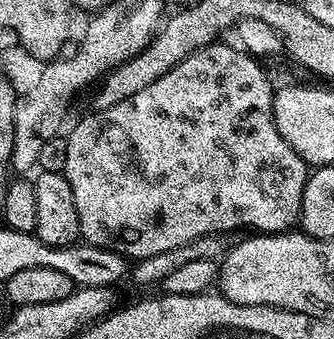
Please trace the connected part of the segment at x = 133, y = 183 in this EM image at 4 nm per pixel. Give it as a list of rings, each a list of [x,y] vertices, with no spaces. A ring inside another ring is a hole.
[[[216,42],[206,44],[203,48],[196,48],[193,54],[189,54],[180,64],[173,66],[173,70],[169,70],[165,74],[161,74],[161,78],[157,78],[157,82],[149,82],[149,86],[145,86],[145,90],[137,90],[137,94],[133,94],[133,98],[125,98],[125,102],[117,102],[117,106],[109,106],[100,112],[92,111],[91,116],[87,116],[84,120],[79,120],[75,124],[75,129],[69,132],[67,136],[67,157],[65,158],[65,170],[63,175],[67,177],[69,186],[73,186],[73,202],[77,202],[77,218],[79,219],[79,235],[86,243],[93,247],[106,248],[108,252],[118,252],[124,258],[134,258],[135,260],[144,260],[153,254],[165,254],[165,250],[177,250],[177,246],[185,246],[194,240],[200,240],[203,236],[219,236],[223,232],[235,232],[238,228],[251,228],[255,234],[270,234],[273,232],[285,232],[294,229],[300,223],[303,214],[303,195],[305,194],[305,186],[307,185],[307,177],[309,175],[309,165],[299,157],[297,150],[293,150],[293,146],[289,144],[281,136],[278,126],[275,124],[275,114],[273,112],[273,87],[267,81],[267,76],[263,73],[263,68],[258,59],[252,56],[250,52],[242,47],[234,46],[230,48],[224,42]]]

